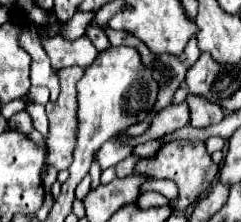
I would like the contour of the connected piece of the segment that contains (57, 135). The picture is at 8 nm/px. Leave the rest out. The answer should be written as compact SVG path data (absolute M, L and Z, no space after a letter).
M70 66L58 70L60 78L60 96L56 102L46 104L46 116L50 122L48 130L48 152L46 164L54 166L56 170L70 168L72 150L74 150L74 86L78 78L82 78L80 66Z

